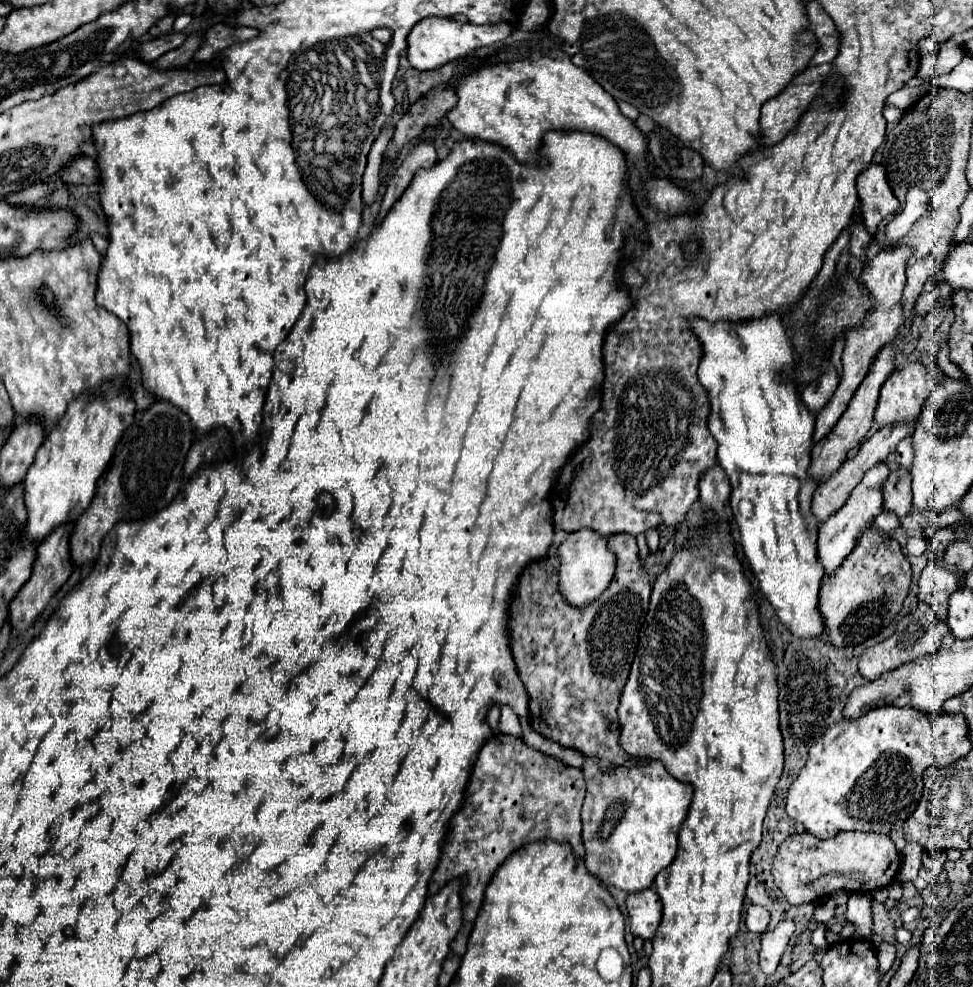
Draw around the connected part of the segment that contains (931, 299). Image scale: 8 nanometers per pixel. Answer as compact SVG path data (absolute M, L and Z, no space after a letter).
M922 292L917 305L915 305L915 315L925 315L929 313L937 303L939 295L937 292Z

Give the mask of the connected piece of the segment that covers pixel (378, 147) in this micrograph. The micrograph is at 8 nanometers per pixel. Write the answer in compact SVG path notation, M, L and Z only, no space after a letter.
M393 129L381 131L381 135L377 137L377 141L373 143L373 149L369 153L369 163L367 163L367 169L363 175L363 203L365 205L371 205L377 199L379 185L381 185L379 173L381 173L381 165L383 165L381 155L385 153L385 145L389 145L391 137L393 137Z

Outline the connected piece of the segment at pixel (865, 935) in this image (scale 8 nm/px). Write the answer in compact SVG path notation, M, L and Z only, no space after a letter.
M851 893L847 901L845 917L855 923L857 939L871 939L873 923L871 923L871 895L869 893Z

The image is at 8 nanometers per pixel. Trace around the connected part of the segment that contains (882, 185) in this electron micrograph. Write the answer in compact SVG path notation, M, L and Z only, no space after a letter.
M879 163L867 165L867 169L863 169L857 177L857 193L865 227L871 235L875 235L879 221L899 209L899 201L887 183L885 167Z

